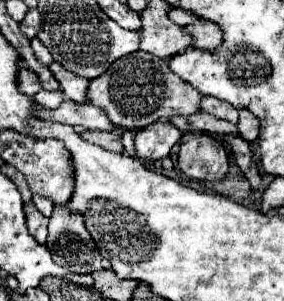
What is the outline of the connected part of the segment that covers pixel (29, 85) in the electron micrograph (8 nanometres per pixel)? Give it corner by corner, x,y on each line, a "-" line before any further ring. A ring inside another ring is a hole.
23,65
19,67
19,73
17,73
17,85
19,85
19,91
25,93
27,97
33,97
37,91
41,91
41,83
37,81
37,75
29,73
29,69
25,69

